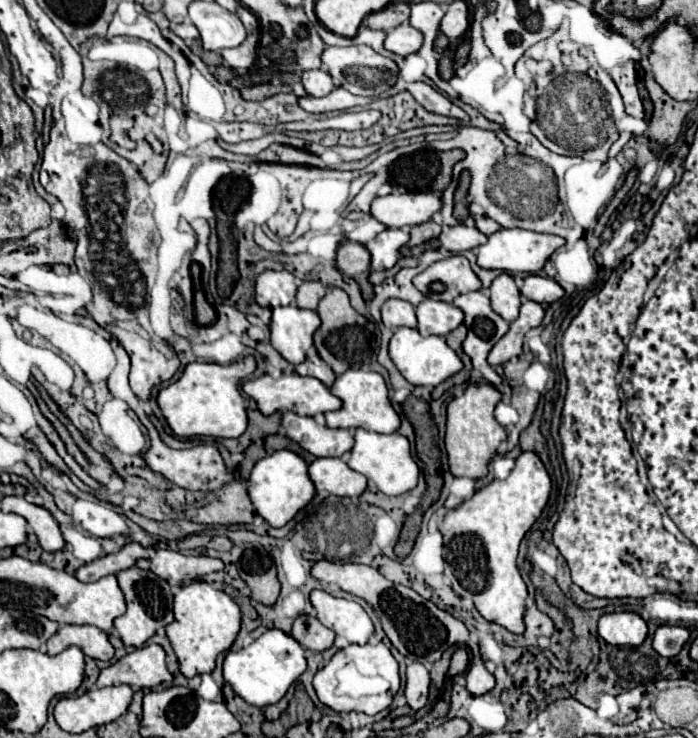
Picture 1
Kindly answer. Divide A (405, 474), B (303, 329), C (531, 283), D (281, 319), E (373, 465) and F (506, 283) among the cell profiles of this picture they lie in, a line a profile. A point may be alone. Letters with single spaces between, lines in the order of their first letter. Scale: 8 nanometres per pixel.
A E
B D
C
F

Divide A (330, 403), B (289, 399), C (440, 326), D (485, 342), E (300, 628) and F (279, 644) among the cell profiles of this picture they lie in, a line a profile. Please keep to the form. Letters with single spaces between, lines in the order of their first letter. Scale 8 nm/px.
A B
C
D
E
F

